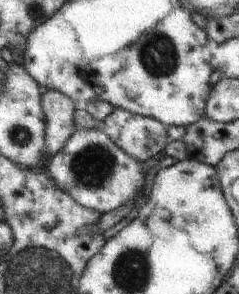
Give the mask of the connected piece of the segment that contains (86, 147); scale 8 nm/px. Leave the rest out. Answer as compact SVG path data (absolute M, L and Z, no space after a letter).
M98 129L77 130L66 145L52 156L44 168L47 176L83 208L106 215L135 201L144 188L142 163L126 155L104 132Z

